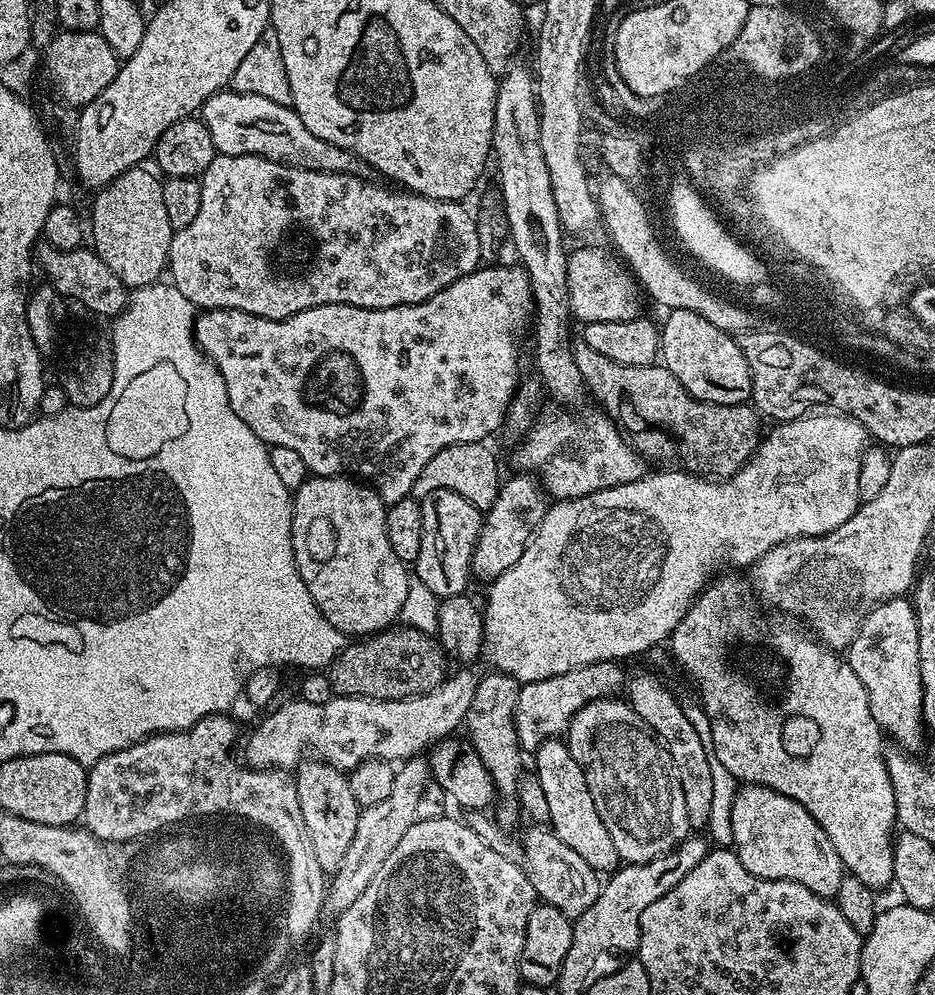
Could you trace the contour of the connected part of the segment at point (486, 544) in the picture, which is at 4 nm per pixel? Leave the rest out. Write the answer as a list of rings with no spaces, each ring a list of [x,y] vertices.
[[[516,474],[503,481],[498,490],[498,498],[494,506],[483,513],[480,526],[480,537],[472,555],[472,576],[475,579],[491,582],[497,580],[502,573],[510,570],[518,558],[522,558],[522,550],[526,550],[532,531],[542,522],[550,507],[539,479],[532,474]]]

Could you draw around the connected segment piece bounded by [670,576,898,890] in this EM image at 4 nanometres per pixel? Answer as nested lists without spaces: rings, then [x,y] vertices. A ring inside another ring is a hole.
[[[724,576],[716,580],[712,585],[705,587],[693,600],[688,613],[678,622],[678,626],[672,631],[670,645],[672,644],[672,656],[688,671],[689,676],[700,684],[700,692],[704,695],[704,712],[712,716],[712,740],[710,736],[710,748],[714,753],[714,760],[733,776],[744,784],[761,784],[770,790],[778,790],[778,794],[786,794],[786,798],[794,798],[826,830],[830,842],[834,842],[834,850],[838,850],[838,858],[842,858],[845,869],[851,875],[856,876],[866,886],[874,890],[881,890],[887,884],[893,883],[894,874],[894,833],[898,828],[896,819],[896,799],[894,798],[894,786],[890,786],[890,774],[886,770],[884,754],[886,751],[885,737],[880,731],[878,722],[874,722],[874,714],[870,714],[870,702],[866,698],[866,686],[858,682],[858,674],[848,665],[847,659],[839,651],[830,650],[827,644],[821,644],[815,635],[807,631],[796,632],[792,624],[767,624],[758,613],[752,612],[753,593],[744,589],[740,580],[732,576]]]

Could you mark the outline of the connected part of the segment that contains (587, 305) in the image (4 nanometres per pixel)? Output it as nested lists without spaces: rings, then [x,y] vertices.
[[[580,248],[576,253],[573,251],[569,255],[568,311],[575,319],[576,316],[580,319],[581,325],[590,322],[626,322],[641,319],[641,289],[637,281],[615,259],[613,260],[604,256],[600,248]]]

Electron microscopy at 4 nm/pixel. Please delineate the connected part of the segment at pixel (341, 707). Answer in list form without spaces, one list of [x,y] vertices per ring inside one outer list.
[[[460,672],[457,674],[457,676],[449,675],[439,688],[430,690],[421,696],[411,696],[405,700],[371,700],[370,698],[362,698],[361,696],[333,695],[333,698],[330,702],[326,702],[325,704],[311,704],[310,702],[306,702],[305,700],[299,698],[293,698],[289,704],[282,705],[281,708],[277,710],[277,712],[269,711],[267,713],[269,716],[266,717],[265,720],[262,721],[261,724],[253,730],[252,737],[249,738],[248,745],[246,745],[244,748],[245,757],[243,756],[243,759],[247,761],[251,767],[254,768],[279,768],[281,770],[295,769],[302,760],[302,755],[300,756],[300,752],[308,752],[304,754],[311,754],[317,760],[325,760],[327,764],[333,764],[335,768],[339,768],[341,770],[354,769],[359,764],[361,764],[362,761],[371,759],[386,760],[389,762],[406,761],[411,758],[411,756],[421,755],[421,753],[423,753],[426,749],[429,749],[432,745],[435,745],[437,742],[451,737],[453,733],[455,733],[452,731],[454,731],[455,728],[459,726],[459,724],[461,727],[461,725],[465,723],[468,711],[470,710],[470,698],[476,689],[476,681],[477,677],[475,675],[471,676],[471,674],[468,672]]]

